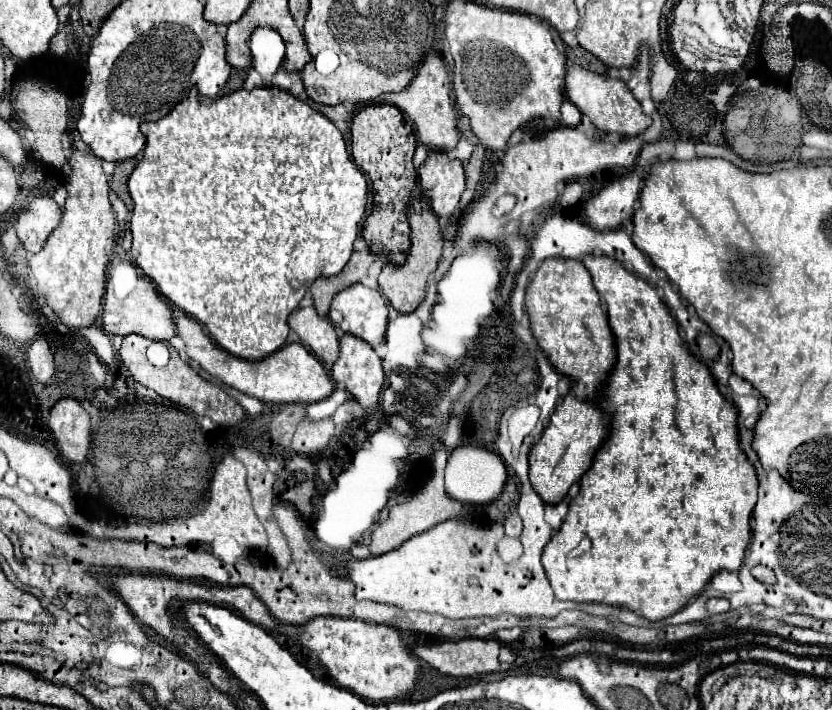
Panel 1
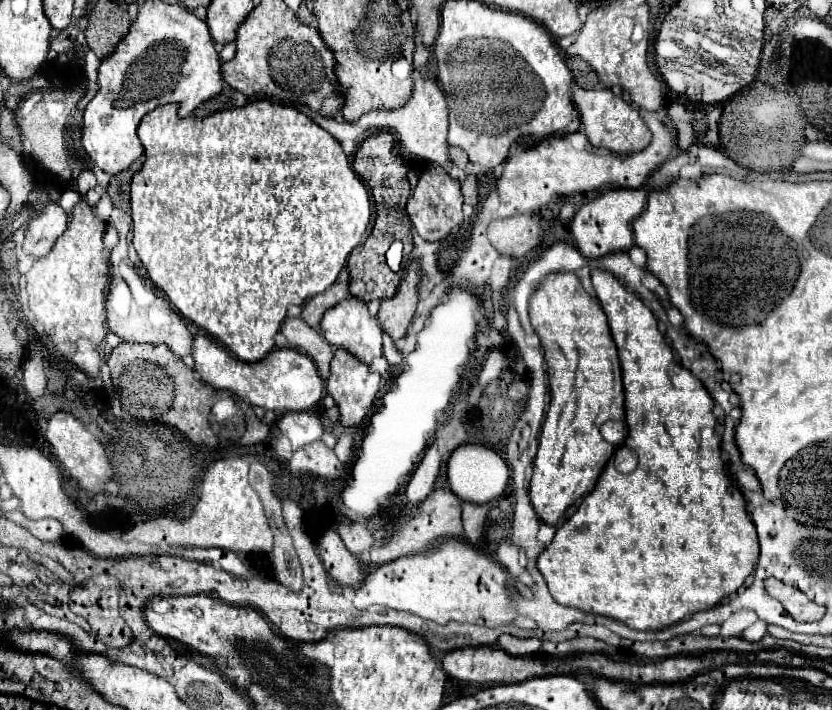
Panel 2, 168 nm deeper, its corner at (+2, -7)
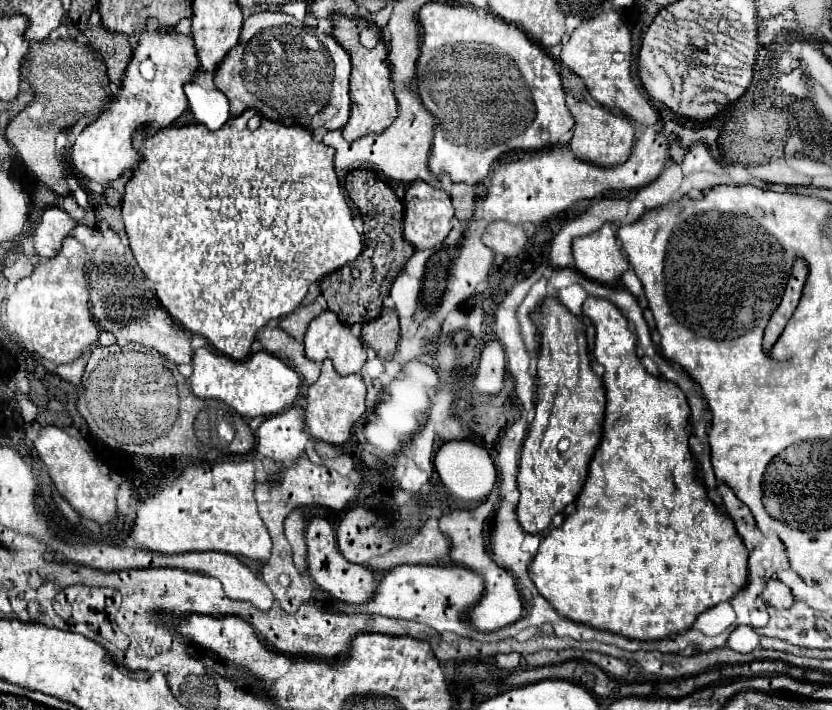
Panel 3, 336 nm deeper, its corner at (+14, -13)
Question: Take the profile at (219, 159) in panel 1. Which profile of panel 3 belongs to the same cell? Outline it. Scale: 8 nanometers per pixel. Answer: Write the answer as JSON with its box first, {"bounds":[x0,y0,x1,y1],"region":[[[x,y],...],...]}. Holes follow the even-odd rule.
{"bounds":[123,109,363,361],"region":[[[249,109],[243,115],[233,117],[219,131],[209,131],[205,125],[187,125],[187,127],[179,127],[179,129],[167,127],[153,137],[143,137],[141,133],[135,133],[133,147],[143,153],[143,161],[139,163],[131,181],[127,183],[125,197],[123,197],[123,221],[125,221],[127,235],[129,235],[131,251],[137,259],[139,267],[143,269],[145,277],[155,283],[155,291],[157,291],[161,305],[183,327],[187,327],[195,335],[205,337],[219,353],[225,353],[227,357],[231,357],[235,361],[241,361],[249,355],[249,347],[255,341],[257,329],[261,329],[269,319],[279,319],[279,317],[289,315],[303,301],[311,283],[317,283],[325,275],[333,273],[335,269],[345,267],[347,263],[357,259],[363,249],[361,235],[357,233],[357,229],[353,225],[351,209],[341,193],[337,175],[333,171],[335,151],[331,147],[327,147],[325,143],[315,141],[313,133],[299,125],[285,127],[281,123],[263,119],[259,129],[249,131],[247,121],[253,115],[257,115],[257,113],[253,109]]]}

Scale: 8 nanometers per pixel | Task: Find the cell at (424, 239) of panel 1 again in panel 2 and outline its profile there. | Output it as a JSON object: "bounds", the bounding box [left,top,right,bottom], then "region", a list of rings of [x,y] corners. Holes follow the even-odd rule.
{"bounds":[377,255,421,341],"region":[[[411,255],[407,273],[397,293],[391,299],[381,301],[381,309],[377,315],[383,331],[387,331],[393,341],[397,341],[407,333],[407,327],[415,315],[415,307],[419,301],[419,293],[417,293],[419,281],[421,281],[421,265],[419,265],[419,259]]]}

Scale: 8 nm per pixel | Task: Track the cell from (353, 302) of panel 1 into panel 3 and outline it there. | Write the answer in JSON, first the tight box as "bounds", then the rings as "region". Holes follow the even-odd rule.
{"bounds":[303,311,367,375],"region":[[[323,311],[317,319],[313,319],[305,333],[303,345],[307,359],[315,363],[329,359],[339,375],[359,373],[367,361],[361,339],[353,337],[351,329],[345,327],[331,311]]]}

